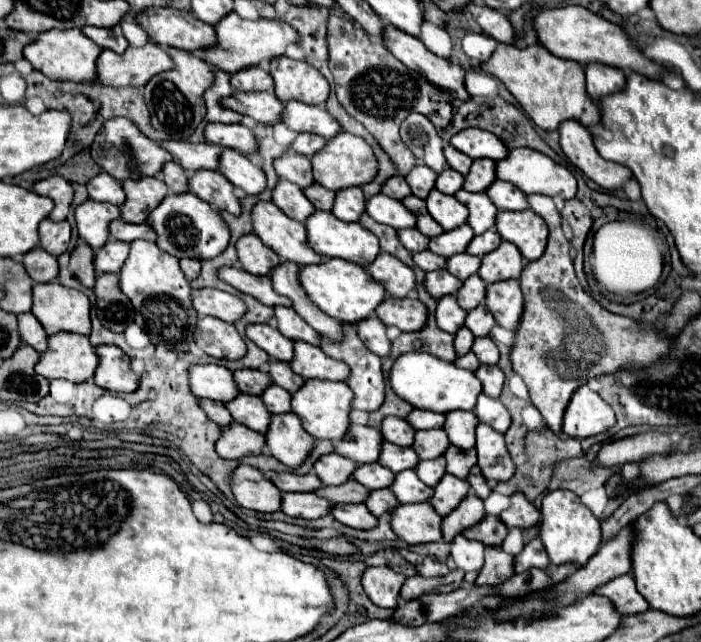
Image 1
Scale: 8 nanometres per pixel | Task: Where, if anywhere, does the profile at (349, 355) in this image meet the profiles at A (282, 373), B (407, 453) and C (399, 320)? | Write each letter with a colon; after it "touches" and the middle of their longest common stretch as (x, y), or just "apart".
A: apart
B: apart
C: apart

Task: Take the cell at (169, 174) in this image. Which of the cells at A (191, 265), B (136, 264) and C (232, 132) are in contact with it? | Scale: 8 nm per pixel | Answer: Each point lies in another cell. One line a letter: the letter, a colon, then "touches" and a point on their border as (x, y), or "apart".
A: apart
B: apart
C: apart

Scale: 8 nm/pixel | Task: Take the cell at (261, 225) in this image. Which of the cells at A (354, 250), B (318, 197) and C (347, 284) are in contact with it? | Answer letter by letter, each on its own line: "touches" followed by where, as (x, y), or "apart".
A: touches (310, 245)
B: apart
C: touches (313, 264)

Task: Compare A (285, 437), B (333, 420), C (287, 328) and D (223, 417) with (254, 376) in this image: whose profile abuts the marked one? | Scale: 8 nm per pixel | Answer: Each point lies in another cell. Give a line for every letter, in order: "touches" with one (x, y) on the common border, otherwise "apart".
A: apart
B: apart
C: apart
D: apart

